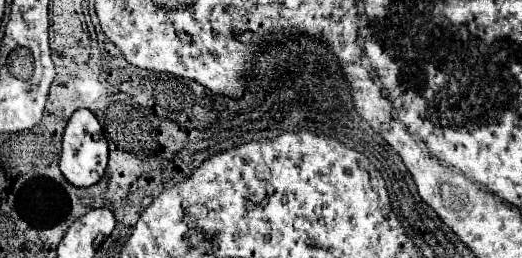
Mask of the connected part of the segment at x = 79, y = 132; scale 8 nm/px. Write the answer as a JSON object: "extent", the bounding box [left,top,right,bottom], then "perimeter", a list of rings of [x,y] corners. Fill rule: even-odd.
{"extent":[59,109,107,187],"perimeter":[[[77,109],[69,117],[67,127],[63,131],[59,169],[71,185],[89,187],[101,179],[105,167],[107,167],[107,139],[101,131],[101,125],[89,109]]]}

